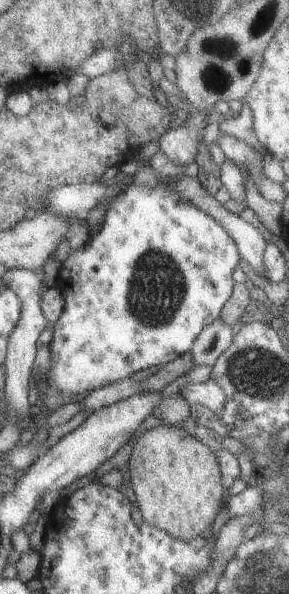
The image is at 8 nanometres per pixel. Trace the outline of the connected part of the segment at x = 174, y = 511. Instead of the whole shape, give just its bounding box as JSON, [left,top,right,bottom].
[128,425,226,542]

